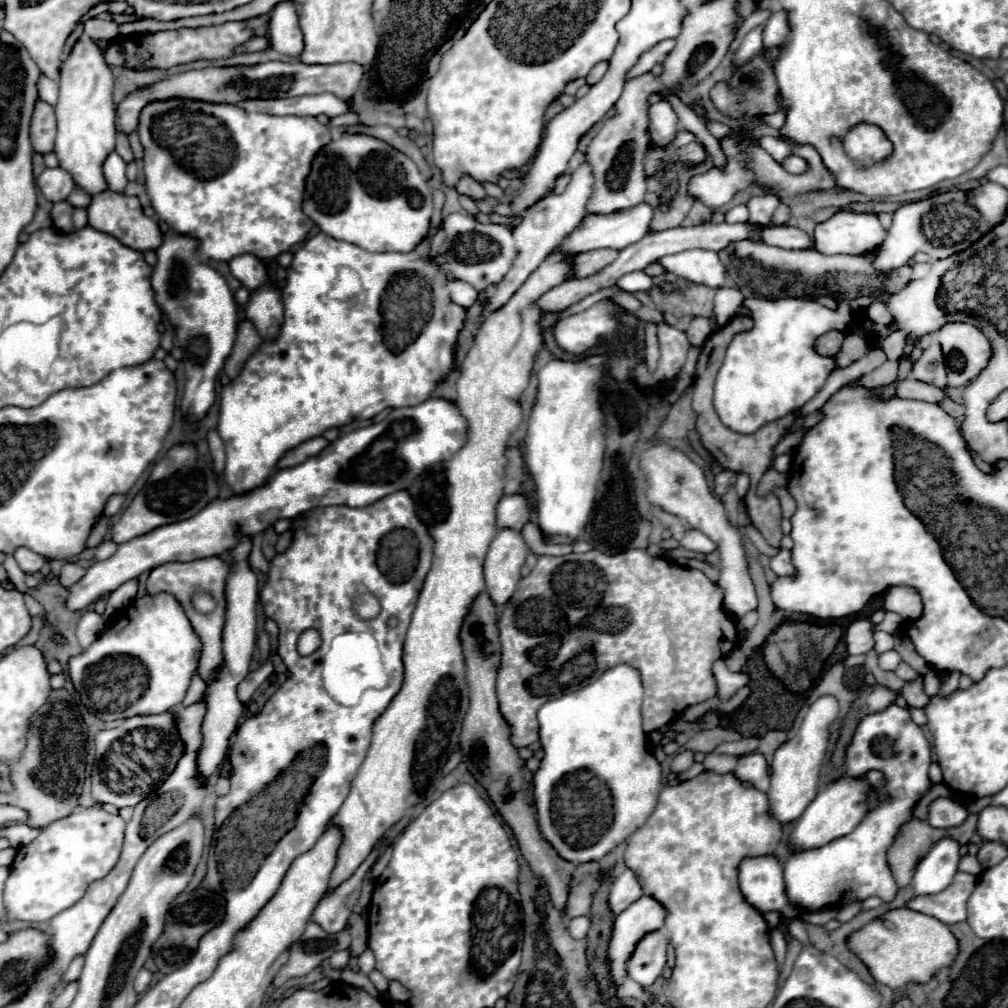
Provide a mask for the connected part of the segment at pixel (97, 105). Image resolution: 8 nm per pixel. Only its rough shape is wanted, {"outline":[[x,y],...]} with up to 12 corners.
{"outline":[[80,38],[62,64],[54,154],[88,196],[108,190],[114,76]]}

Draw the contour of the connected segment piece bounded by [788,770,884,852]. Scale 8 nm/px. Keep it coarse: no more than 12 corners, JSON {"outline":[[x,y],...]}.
{"outline":[[884,778],[828,784],[796,820],[792,852],[850,834],[868,812],[866,792]]}

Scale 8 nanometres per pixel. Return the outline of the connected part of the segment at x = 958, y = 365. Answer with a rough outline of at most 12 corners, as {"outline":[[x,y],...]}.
{"outline":[[946,324],[936,340],[948,386],[970,384],[992,348],[980,328]]}

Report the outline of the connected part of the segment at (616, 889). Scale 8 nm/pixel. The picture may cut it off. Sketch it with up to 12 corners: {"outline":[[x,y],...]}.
{"outline":[[632,870],[614,878],[610,910],[620,914],[642,896]]}

